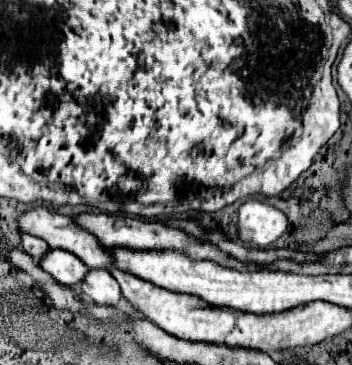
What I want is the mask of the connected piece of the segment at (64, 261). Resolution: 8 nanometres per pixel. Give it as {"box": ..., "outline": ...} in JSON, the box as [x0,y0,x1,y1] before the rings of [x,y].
{"box":[40,249,90,287],"outline":[[[64,249],[48,251],[46,257],[42,257],[40,265],[60,285],[70,285],[70,287],[78,285],[82,281],[82,277],[86,277],[86,273],[90,271],[90,267],[86,263],[82,263],[76,255],[64,251]]]}

